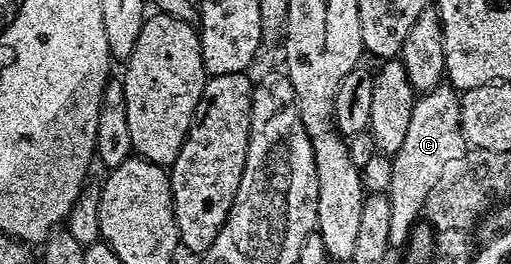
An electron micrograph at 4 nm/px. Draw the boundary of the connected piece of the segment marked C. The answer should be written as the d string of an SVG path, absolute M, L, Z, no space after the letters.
M438 86L422 93L413 106L409 131L401 150L393 154L393 178L386 190L389 202L389 242L392 246L406 245L411 227L420 219L427 195L440 183L443 171L451 163L462 161L469 151L467 139L461 130L460 93L450 86Z

